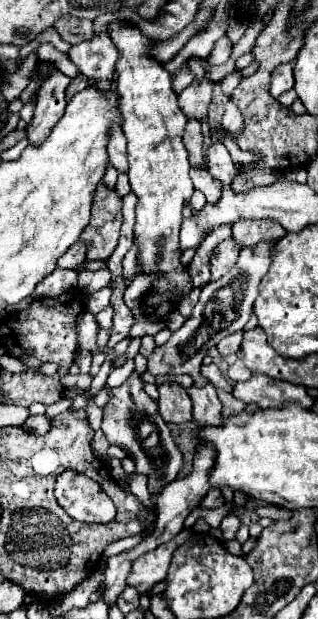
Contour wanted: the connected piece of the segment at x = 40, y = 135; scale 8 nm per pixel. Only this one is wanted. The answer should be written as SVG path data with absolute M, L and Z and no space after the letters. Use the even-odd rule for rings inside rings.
M51 70L51 76L39 88L33 120L25 128L27 140L31 146L39 146L41 142L45 142L51 128L59 122L59 118L67 106L65 88L69 86L69 80L71 78L61 74L59 70Z

